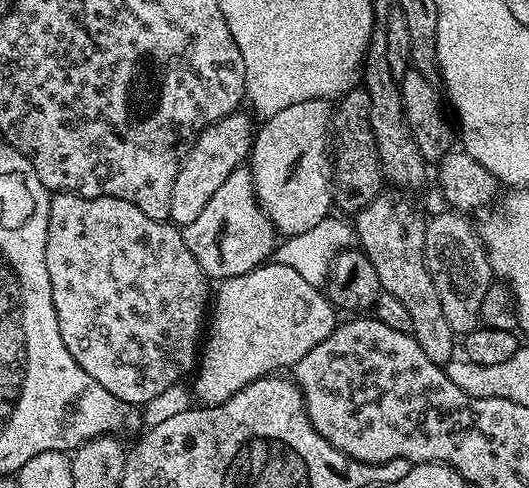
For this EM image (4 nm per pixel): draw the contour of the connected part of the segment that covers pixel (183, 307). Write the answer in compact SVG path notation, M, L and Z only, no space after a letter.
M56 192L52 195L49 206L49 234L45 238L45 266L49 270L49 286L53 290L53 310L57 310L57 326L61 330L61 342L65 342L65 350L73 354L77 366L93 378L93 382L101 382L113 398L125 402L129 406L142 406L149 403L161 390L169 390L171 384L180 383L187 371L190 373L197 364L197 353L201 348L201 337L205 332L205 317L209 312L209 278L197 266L197 258L189 254L189 246L185 246L182 231L167 220L154 220L149 214L137 210L129 202L112 196L85 198L78 192Z

